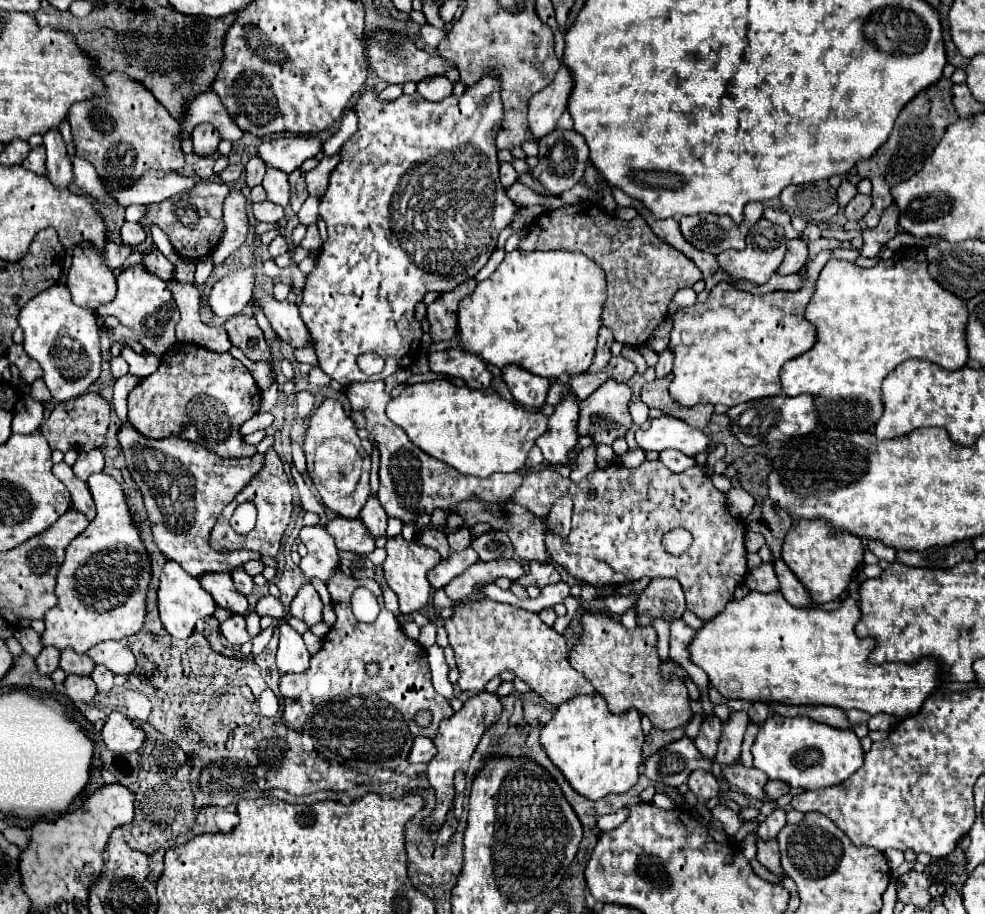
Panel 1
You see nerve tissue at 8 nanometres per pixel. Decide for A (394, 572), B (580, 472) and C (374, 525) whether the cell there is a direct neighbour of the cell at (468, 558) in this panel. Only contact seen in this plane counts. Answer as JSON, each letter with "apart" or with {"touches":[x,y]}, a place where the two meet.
{"A":{"touches":[429,571]},"B":"apart","C":"apart"}

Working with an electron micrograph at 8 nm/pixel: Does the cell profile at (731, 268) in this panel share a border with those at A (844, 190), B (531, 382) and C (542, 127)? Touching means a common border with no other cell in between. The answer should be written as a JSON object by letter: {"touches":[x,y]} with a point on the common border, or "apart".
{"A":"apart","B":"apart","C":"apart"}

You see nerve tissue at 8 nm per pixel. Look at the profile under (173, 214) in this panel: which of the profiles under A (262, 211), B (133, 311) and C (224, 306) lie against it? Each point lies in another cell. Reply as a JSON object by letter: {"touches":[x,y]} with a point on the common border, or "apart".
{"A":"apart","B":"apart","C":"apart"}

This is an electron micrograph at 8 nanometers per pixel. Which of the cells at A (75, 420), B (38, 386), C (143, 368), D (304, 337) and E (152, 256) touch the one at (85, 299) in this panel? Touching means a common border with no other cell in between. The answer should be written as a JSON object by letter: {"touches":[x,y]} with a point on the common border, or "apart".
{"A":"apart","B":"apart","C":"apart","D":"apart","E":"apart"}

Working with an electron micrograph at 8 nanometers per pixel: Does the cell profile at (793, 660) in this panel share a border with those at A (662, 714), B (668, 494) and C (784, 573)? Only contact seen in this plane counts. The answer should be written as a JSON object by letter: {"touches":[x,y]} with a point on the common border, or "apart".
{"A":"apart","B":{"touches":[720,612]},"C":{"touches":[791,603]}}

